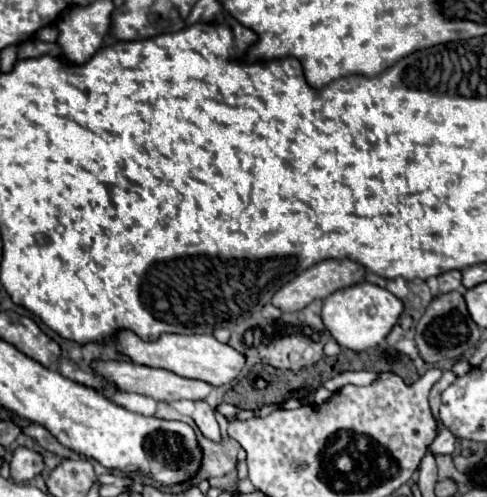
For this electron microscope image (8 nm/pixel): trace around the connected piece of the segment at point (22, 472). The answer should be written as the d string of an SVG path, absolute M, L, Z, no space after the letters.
M18 447L12 453L10 475L14 481L30 481L44 469L44 457L28 447Z

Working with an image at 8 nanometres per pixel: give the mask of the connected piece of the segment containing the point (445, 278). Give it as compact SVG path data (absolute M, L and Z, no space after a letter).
M454 269L454 271L446 271L438 277L440 281L440 293L450 293L450 291L466 291L462 285L462 271Z

